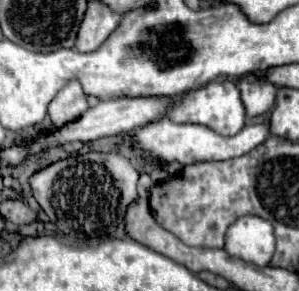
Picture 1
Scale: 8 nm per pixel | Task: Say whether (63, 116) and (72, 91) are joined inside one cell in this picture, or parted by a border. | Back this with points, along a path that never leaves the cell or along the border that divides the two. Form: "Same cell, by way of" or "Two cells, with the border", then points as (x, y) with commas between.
Same cell, by way of (60, 103)

